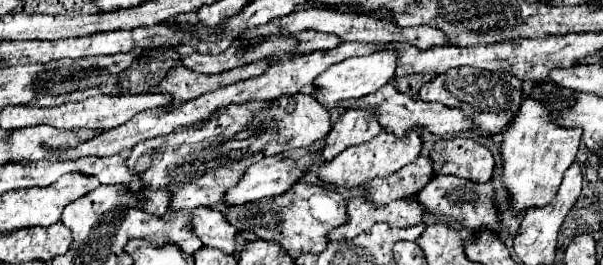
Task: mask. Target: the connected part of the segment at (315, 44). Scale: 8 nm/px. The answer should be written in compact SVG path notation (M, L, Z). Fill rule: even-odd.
M301 31L295 37L301 41L297 51L295 51L299 55L301 53L313 53L313 51L329 51L339 43L337 35L327 35L327 33L317 33L317 31Z

